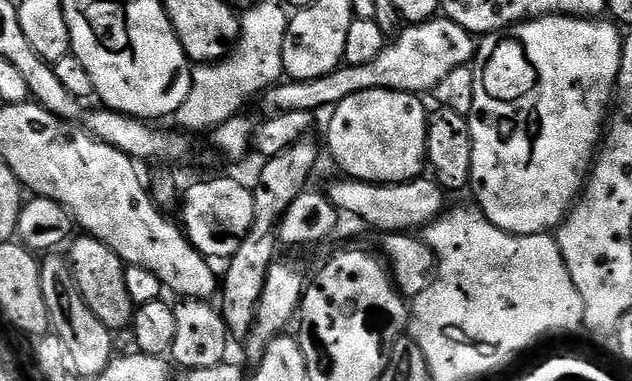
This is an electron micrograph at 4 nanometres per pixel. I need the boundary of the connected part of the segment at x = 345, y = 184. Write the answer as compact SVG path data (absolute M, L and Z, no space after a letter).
M338 177L330 188L325 188L324 194L343 216L355 215L356 218L363 219L368 226L375 227L378 233L410 233L415 229L425 228L426 224L437 219L447 206L447 196L430 177L410 179L407 183L365 183L363 179Z

